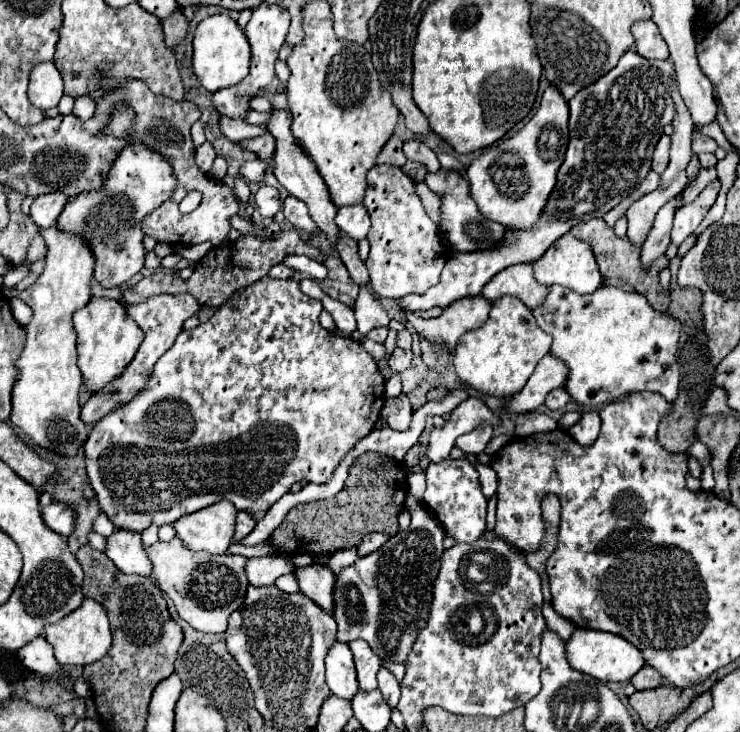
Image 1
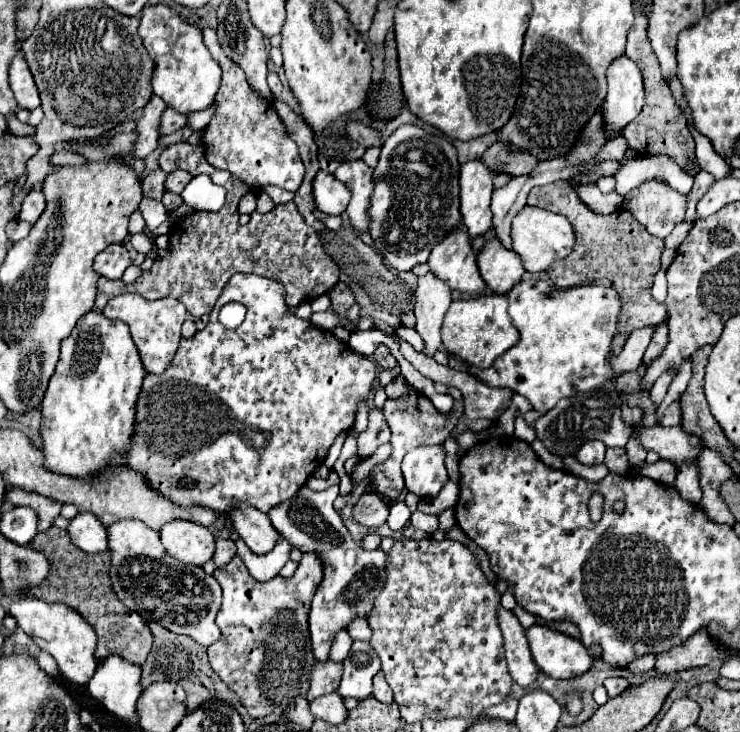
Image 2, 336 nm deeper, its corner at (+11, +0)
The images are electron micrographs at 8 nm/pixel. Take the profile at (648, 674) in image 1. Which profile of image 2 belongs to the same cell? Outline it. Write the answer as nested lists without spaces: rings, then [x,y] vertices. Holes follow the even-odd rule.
[[[608,678],[608,680],[604,680],[604,686],[606,686],[606,690],[608,690],[608,696],[610,696],[610,698],[616,698],[616,696],[620,696],[630,684],[628,684],[628,680],[624,680],[624,678]]]

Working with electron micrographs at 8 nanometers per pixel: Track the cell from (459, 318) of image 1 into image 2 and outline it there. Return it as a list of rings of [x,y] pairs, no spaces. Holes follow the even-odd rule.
[[[462,224],[432,248],[428,266],[452,290],[460,290],[464,294],[482,294],[486,290],[486,284],[476,268],[472,240]]]

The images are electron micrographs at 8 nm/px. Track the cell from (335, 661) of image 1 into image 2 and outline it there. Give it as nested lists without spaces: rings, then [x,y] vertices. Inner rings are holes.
[[[342,628],[342,630],[336,634],[336,638],[332,640],[330,660],[338,660],[338,662],[342,662],[342,660],[348,656],[350,646],[352,646],[352,638],[350,638],[348,630],[346,630],[346,628]]]

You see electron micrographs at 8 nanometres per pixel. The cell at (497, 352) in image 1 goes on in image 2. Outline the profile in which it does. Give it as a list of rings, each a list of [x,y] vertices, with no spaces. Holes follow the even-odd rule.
[[[482,294],[474,298],[458,298],[452,300],[444,324],[442,324],[442,342],[446,352],[460,356],[468,364],[478,368],[490,368],[492,362],[502,356],[508,348],[512,348],[520,340],[518,328],[512,324],[508,316],[508,300],[506,296]]]

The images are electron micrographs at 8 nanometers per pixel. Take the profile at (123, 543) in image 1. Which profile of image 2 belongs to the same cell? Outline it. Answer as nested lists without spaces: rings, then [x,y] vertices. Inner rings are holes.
[[[92,512],[76,514],[68,524],[68,534],[72,542],[88,554],[98,554],[108,550],[106,528],[96,516],[92,516]]]

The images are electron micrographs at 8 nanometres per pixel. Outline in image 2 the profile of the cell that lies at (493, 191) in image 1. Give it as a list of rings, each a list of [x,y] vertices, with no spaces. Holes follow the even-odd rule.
[[[482,160],[466,162],[460,168],[460,212],[470,236],[482,236],[490,230],[490,196],[494,190],[492,176],[494,172],[488,170]]]

